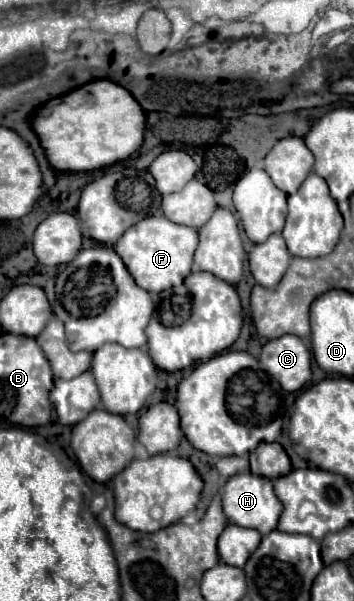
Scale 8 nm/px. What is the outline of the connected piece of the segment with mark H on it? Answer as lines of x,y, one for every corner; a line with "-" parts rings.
236,473
226,481
224,491
222,491
222,507
230,523
256,529
262,535
270,533
270,529
276,529
280,513
282,513
282,503
272,491
272,481
260,475
252,475
252,473

